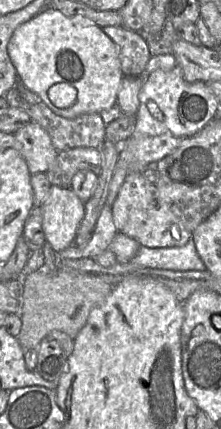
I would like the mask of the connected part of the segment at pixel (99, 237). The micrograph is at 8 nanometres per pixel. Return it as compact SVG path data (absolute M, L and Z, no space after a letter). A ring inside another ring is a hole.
M104 205L98 217L91 239L85 246L71 245L59 252L61 259L95 259L99 254L109 249L109 246L117 234L113 222L112 207Z

